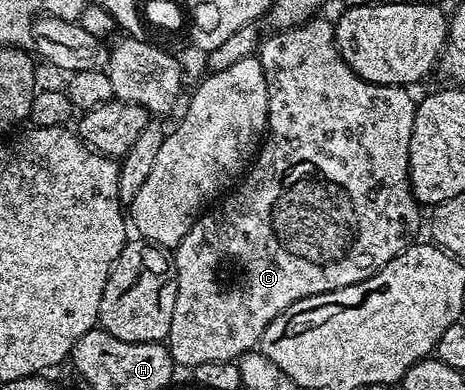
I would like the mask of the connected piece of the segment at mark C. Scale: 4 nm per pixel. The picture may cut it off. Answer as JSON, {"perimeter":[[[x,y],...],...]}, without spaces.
{"perimeter":[[[311,19],[294,29],[271,32],[261,42],[260,60],[264,67],[264,79],[268,83],[266,136],[237,188],[217,207],[203,213],[172,253],[174,270],[178,276],[178,294],[176,308],[172,310],[168,348],[175,366],[193,367],[213,361],[234,361],[242,354],[251,352],[261,342],[268,323],[272,323],[276,315],[292,307],[292,303],[308,299],[312,295],[324,295],[340,287],[352,287],[352,283],[360,283],[376,275],[376,271],[380,271],[389,261],[396,259],[396,255],[400,255],[410,246],[417,238],[414,236],[421,225],[423,228],[423,206],[410,190],[410,144],[414,134],[415,98],[410,98],[411,90],[401,85],[377,85],[362,79],[342,58],[342,52],[334,42],[334,25],[322,20]]]}

